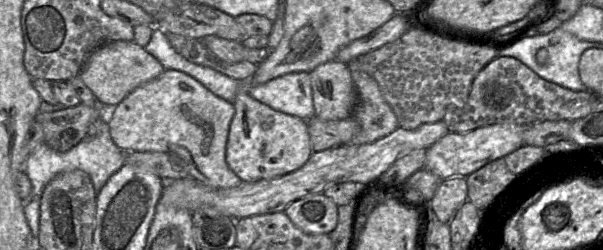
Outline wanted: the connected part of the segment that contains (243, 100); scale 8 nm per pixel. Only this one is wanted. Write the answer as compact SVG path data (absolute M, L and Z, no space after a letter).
M242 83L234 101L235 115L230 124L226 146L226 162L229 168L244 183L275 179L303 167L312 156L312 147L307 121L295 116L278 112L258 102L248 94L247 83Z

